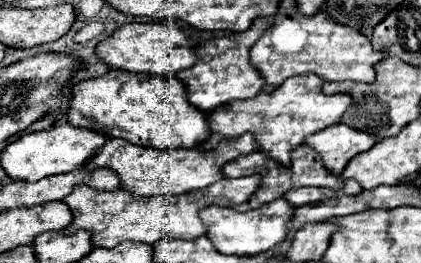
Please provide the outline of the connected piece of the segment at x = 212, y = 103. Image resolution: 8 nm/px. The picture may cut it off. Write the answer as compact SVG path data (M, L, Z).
M258 17L248 31L244 33L230 33L230 35L224 35L224 37L214 37L210 41L204 41L204 43L210 43L210 49L214 53L204 53L202 45L196 47L196 65L176 73L176 77L184 83L186 87L186 93L188 93L188 101L190 105L194 105L196 109L200 111L212 111L214 107L220 107L228 101L236 101L236 99L252 99L254 95L258 95L258 91L272 91L274 87L266 85L264 79L258 75L258 71L252 67L250 63L250 49L252 45L258 41L258 37L270 27L268 19L264 17Z

